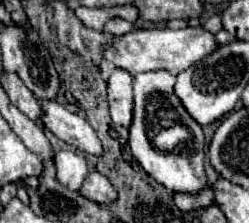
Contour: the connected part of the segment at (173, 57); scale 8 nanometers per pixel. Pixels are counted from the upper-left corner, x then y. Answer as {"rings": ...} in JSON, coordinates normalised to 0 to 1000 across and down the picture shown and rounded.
{"rings":[[[747,121],[747,130],[570,130],[506,148],[426,229],[426,265],[450,274],[466,300],[506,309],[522,336],[554,336],[578,318],[635,318],[667,309],[691,336],[715,336],[723,318],[755,309],[787,274],[819,265],[851,229],[867,229],[884,202],[867,166],[827,139],[819,121]]]}

